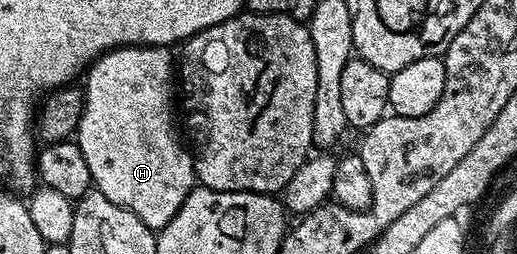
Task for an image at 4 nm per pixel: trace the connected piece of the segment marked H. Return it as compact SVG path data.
M143 46L111 50L106 55L98 57L90 65L84 76L84 81L86 80L86 101L82 104L82 117L78 120L78 137L76 137L77 146L84 154L84 162L88 162L93 187L102 192L104 198L116 202L116 206L136 214L136 218L140 218L140 222L144 222L144 226L155 230L162 229L174 217L174 211L181 206L184 198L188 198L188 194L196 186L194 157L187 149L186 152L182 149L182 144L178 141L178 132L174 129L174 112L170 109L170 99L173 96L175 99L176 96L176 64L173 59L170 61L170 52L169 47L147 48Z

